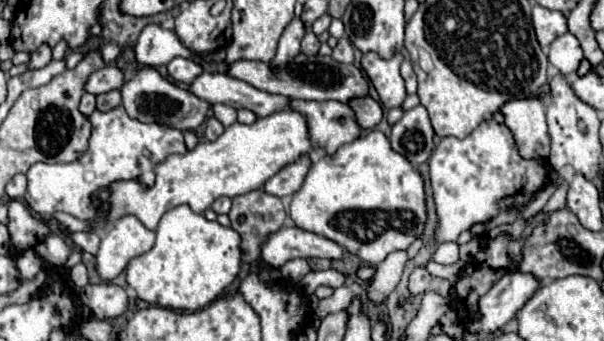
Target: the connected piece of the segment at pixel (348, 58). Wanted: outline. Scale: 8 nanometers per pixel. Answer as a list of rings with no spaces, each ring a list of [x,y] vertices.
[[[341,38],[339,44],[333,48],[331,58],[335,62],[353,62],[353,46],[351,46],[351,42],[347,38]]]

